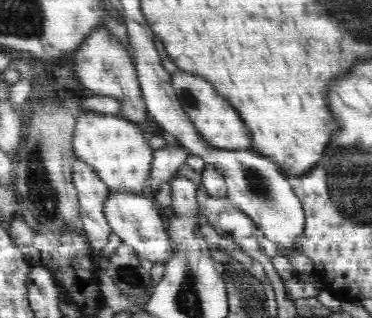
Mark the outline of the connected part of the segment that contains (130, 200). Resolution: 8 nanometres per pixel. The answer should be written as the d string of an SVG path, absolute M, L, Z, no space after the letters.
M128 190L110 191L103 203L104 217L107 219L114 235L118 235L123 244L129 245L139 258L154 263L166 262L172 257L172 241L164 230L162 211L147 192L137 194Z

